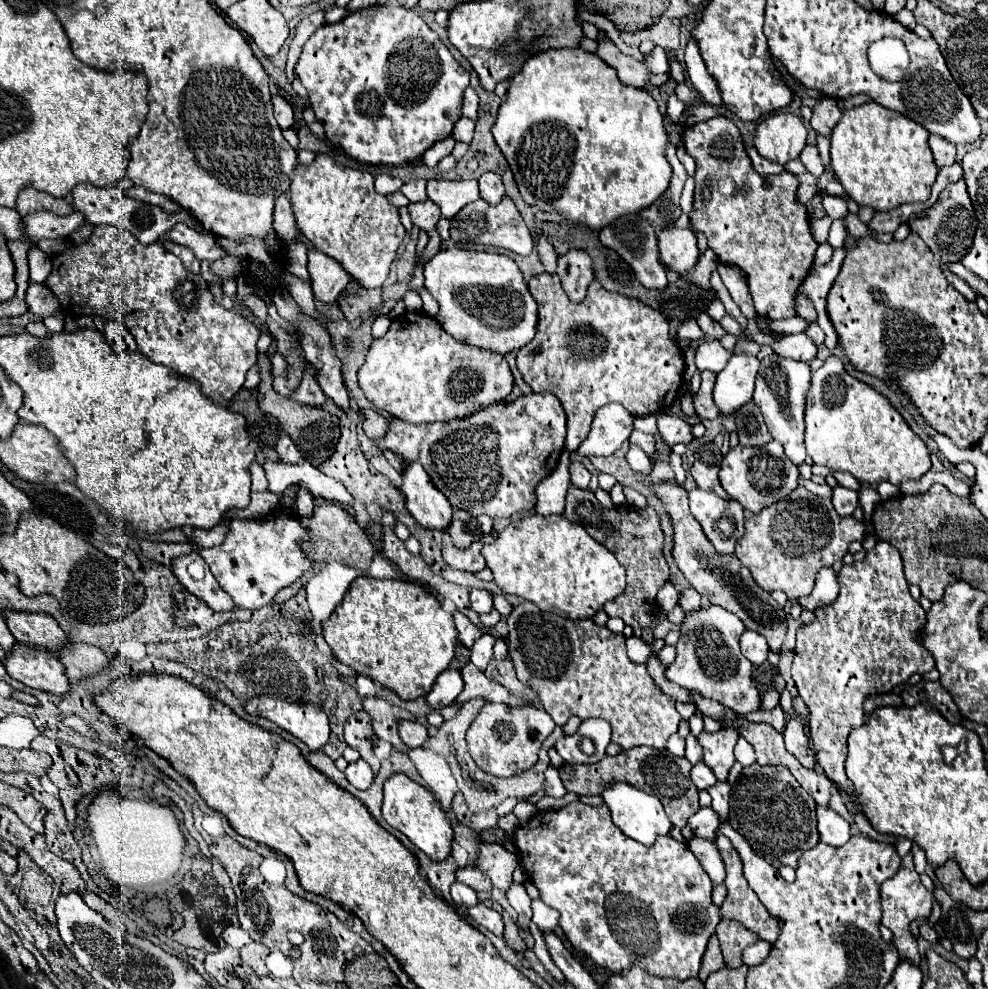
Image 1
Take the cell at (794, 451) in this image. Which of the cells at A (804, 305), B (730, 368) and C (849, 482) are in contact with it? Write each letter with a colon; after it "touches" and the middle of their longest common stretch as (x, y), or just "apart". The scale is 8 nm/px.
A: apart
B: touches (755, 380)
C: apart

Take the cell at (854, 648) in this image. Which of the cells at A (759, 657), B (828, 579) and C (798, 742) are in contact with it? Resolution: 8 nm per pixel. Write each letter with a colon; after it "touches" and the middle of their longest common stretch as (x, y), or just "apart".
A: apart
B: touches (836, 596)
C: touches (811, 748)

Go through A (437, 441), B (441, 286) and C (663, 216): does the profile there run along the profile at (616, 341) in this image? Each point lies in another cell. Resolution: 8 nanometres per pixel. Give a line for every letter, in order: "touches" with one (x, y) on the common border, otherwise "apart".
A: touches (562, 409)
B: touches (536, 313)
C: apart

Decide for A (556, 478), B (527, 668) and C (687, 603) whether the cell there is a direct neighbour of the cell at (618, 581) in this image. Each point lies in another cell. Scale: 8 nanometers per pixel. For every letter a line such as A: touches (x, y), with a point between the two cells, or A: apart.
A: touches (547, 515)
B: touches (554, 612)
C: apart

